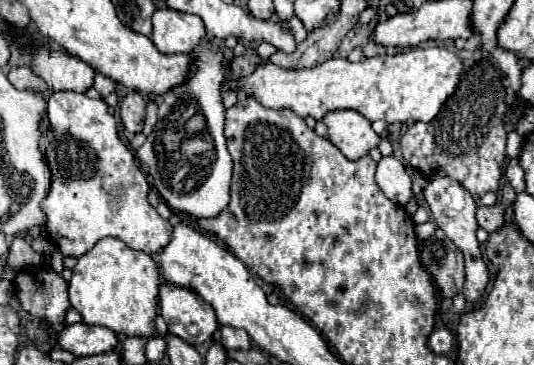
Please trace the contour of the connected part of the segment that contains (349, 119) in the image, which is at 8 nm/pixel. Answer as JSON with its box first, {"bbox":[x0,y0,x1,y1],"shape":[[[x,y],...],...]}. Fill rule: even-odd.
{"bbox":[324,110,380,160],"shape":[[[356,110],[328,112],[324,124],[328,126],[328,140],[348,160],[360,160],[380,144],[380,136],[372,130],[372,124]]]}

